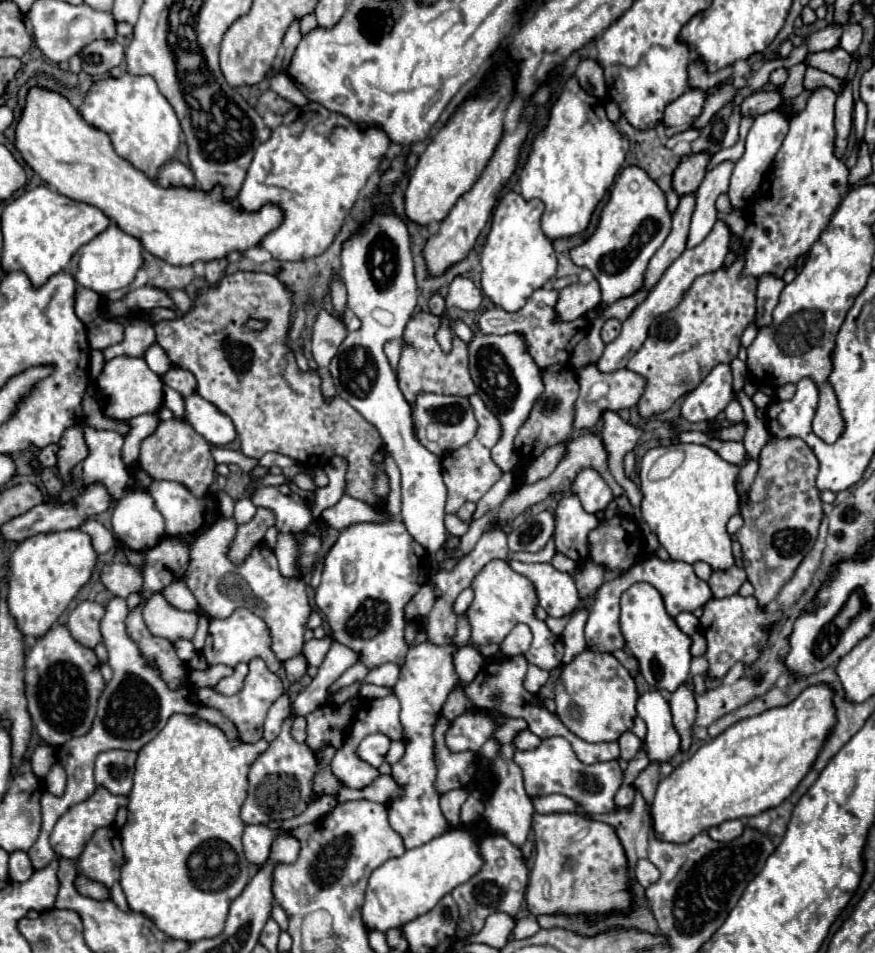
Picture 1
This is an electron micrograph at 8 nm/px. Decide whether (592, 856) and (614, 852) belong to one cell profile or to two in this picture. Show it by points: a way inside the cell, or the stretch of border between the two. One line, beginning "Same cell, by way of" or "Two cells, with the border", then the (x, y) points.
Same cell, by way of (608, 865), (615, 853)

